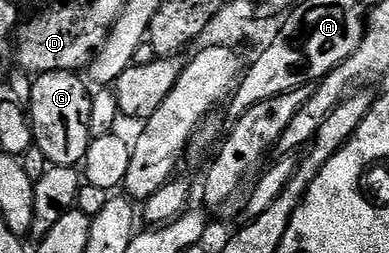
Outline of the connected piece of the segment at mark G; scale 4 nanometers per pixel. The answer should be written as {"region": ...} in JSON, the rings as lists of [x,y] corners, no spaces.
{"region":[[[70,70],[41,74],[32,81],[29,117],[31,127],[35,130],[34,145],[39,146],[41,152],[45,152],[51,166],[78,167],[87,155],[93,131],[91,98],[87,95],[86,85],[88,83],[78,73]]]}

